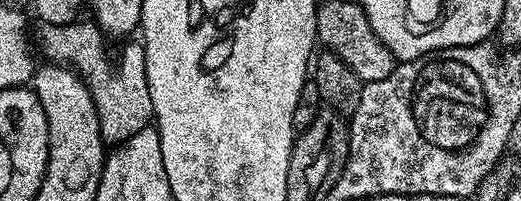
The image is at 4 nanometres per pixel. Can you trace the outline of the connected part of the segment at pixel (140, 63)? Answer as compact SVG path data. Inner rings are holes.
M79 18L74 21L72 24L68 25L48 25L39 23L38 27L38 44L36 40L36 48L43 52L46 55L45 59L49 61L51 64L60 64L63 66L69 66L77 72L78 77L81 78L82 81L88 86L88 90L92 94L92 98L94 99L94 105L96 106L96 114L100 118L100 131L102 132L103 141L107 145L117 146L119 144L123 144L125 140L128 138L132 138L132 134L136 134L140 130L144 130L151 123L152 117L154 115L154 111L152 110L152 94L148 94L148 74L146 73L146 45L142 43L141 39L134 38L129 41L130 45L127 46L126 49L122 52L122 65L119 68L113 68L110 65L110 60L106 57L106 48L102 45L102 40L104 41L104 33L101 28L98 27L97 23L93 19L87 18Z

